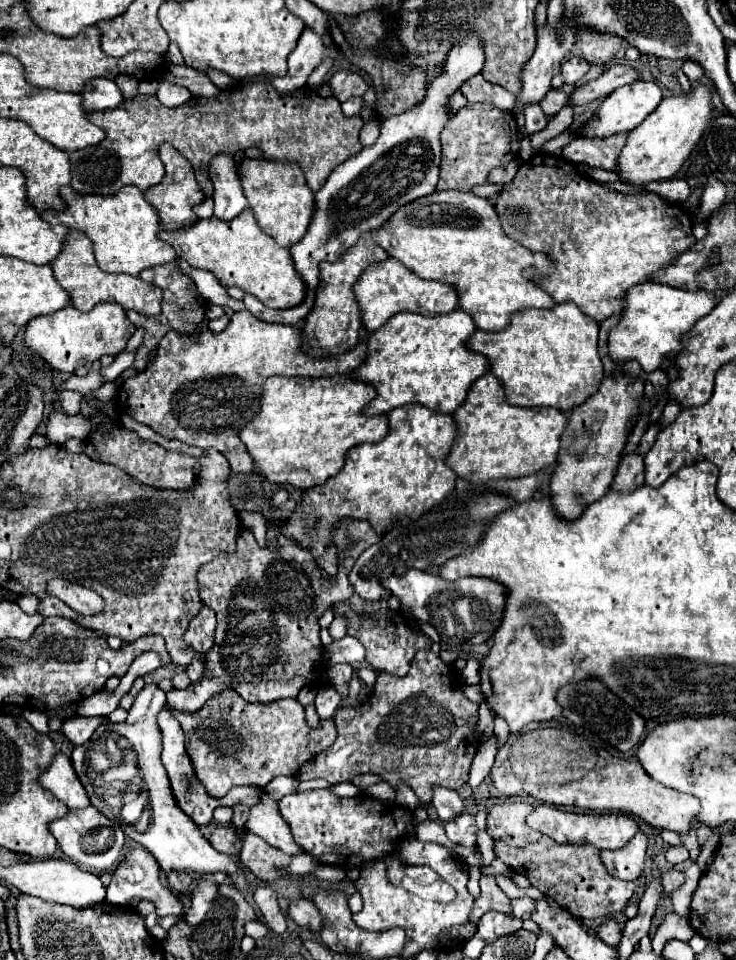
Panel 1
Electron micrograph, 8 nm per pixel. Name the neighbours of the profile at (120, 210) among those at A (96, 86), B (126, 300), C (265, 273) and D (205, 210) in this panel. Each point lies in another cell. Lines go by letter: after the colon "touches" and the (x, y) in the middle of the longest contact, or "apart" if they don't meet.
A: apart
B: touches (94, 255)
C: touches (168, 243)
D: apart

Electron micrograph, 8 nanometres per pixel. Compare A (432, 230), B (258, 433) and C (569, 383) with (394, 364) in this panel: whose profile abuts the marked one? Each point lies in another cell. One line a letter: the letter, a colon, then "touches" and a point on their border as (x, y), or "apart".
A: touches (469, 315)
B: touches (371, 400)
C: touches (478, 352)

